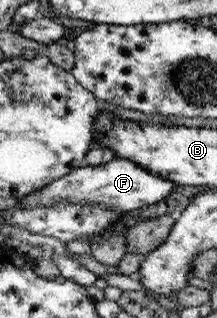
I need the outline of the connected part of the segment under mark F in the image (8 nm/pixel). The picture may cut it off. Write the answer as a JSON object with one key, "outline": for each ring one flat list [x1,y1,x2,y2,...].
{"outline":[[115,157,112,161,103,165,87,166,83,164,79,169,71,171,68,175,64,175,64,177,52,181,44,188,24,197,16,207,54,206,60,199,70,200,72,204,94,204,96,202,100,206,104,206,106,210,126,213,165,201,173,193,176,186,178,184,174,184,172,180,150,174,148,170,140,168,136,163,125,157]]}

